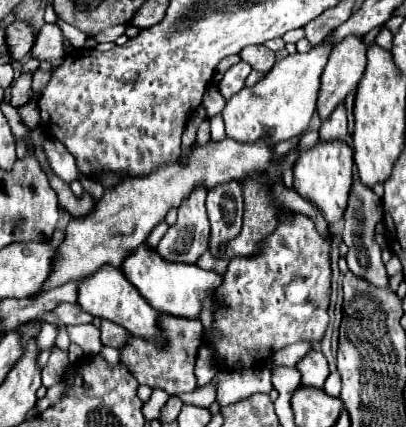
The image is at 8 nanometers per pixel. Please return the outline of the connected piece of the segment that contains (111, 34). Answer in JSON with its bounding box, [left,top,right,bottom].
[95,25,127,43]

